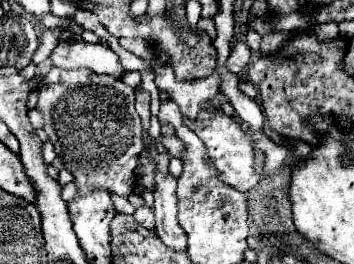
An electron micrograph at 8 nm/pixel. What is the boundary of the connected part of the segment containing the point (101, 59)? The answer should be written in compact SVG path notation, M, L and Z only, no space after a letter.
M66 41L58 43L50 59L60 69L90 69L100 75L112 75L114 79L122 79L126 73L118 63L118 55L110 47L88 45L84 41L70 47Z

